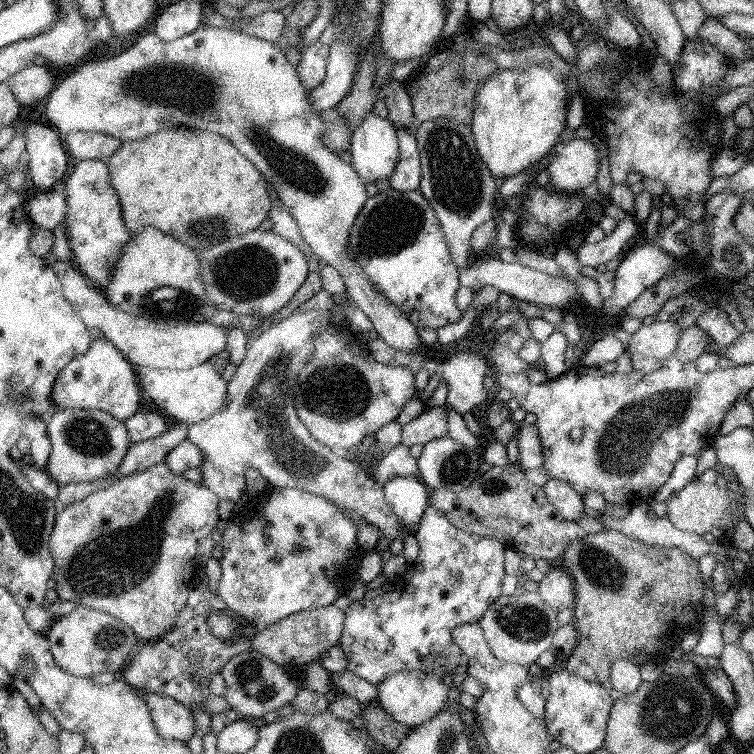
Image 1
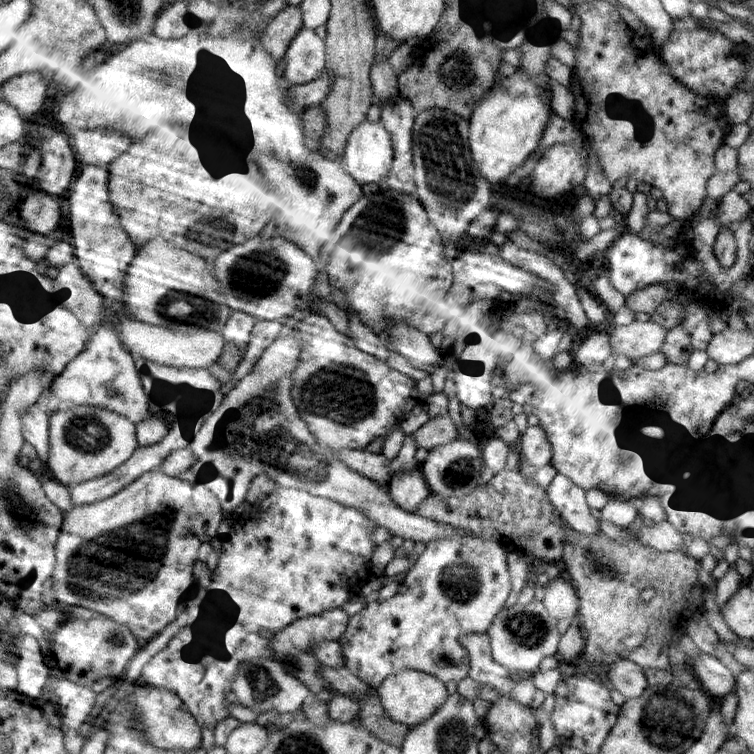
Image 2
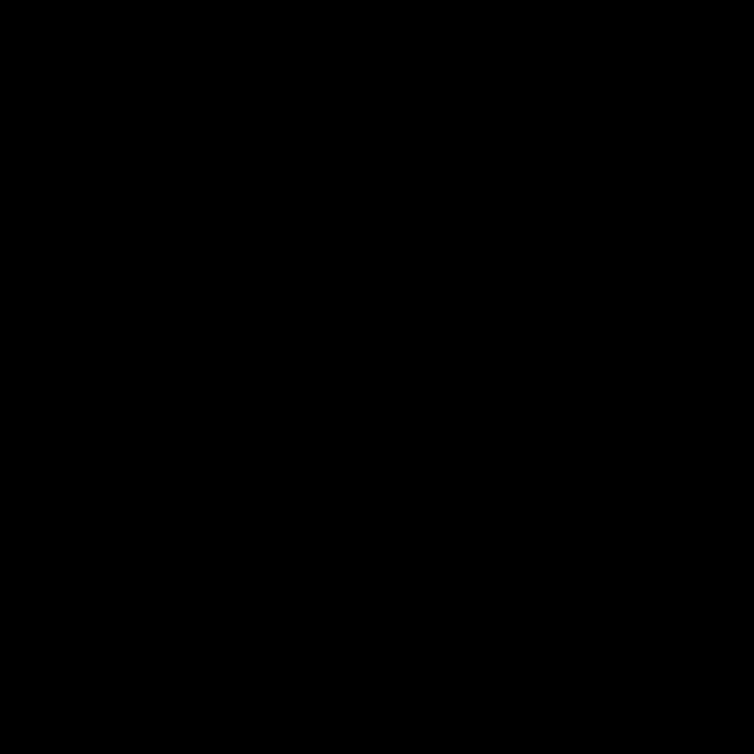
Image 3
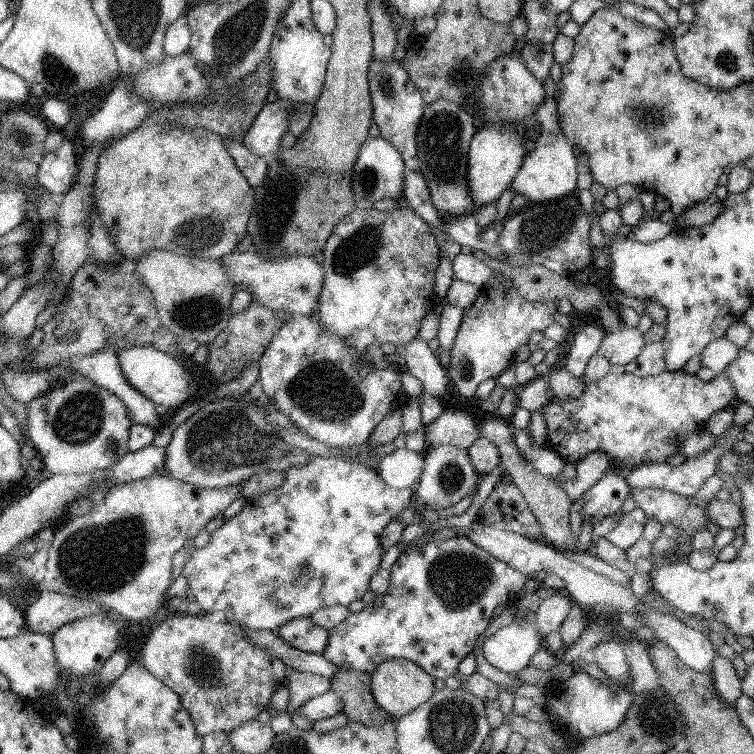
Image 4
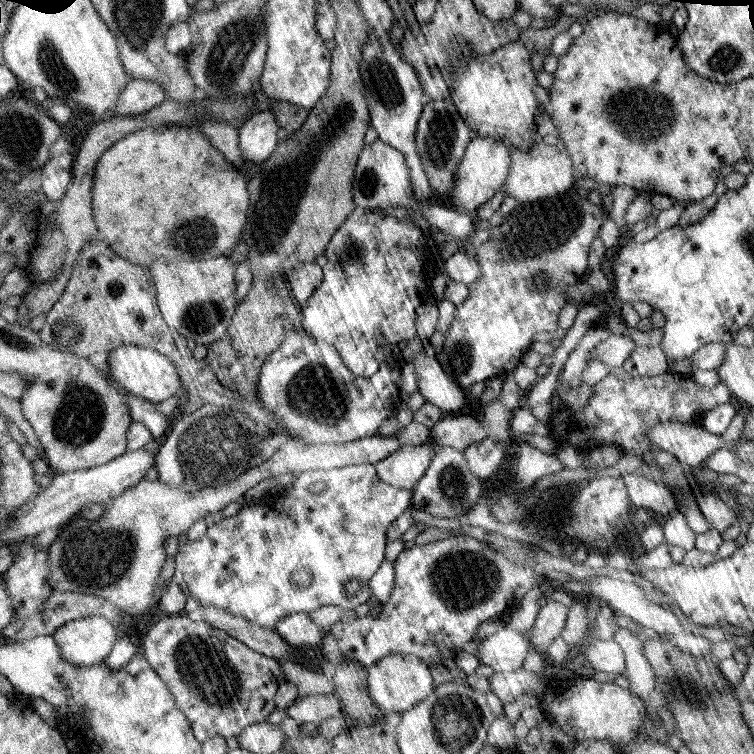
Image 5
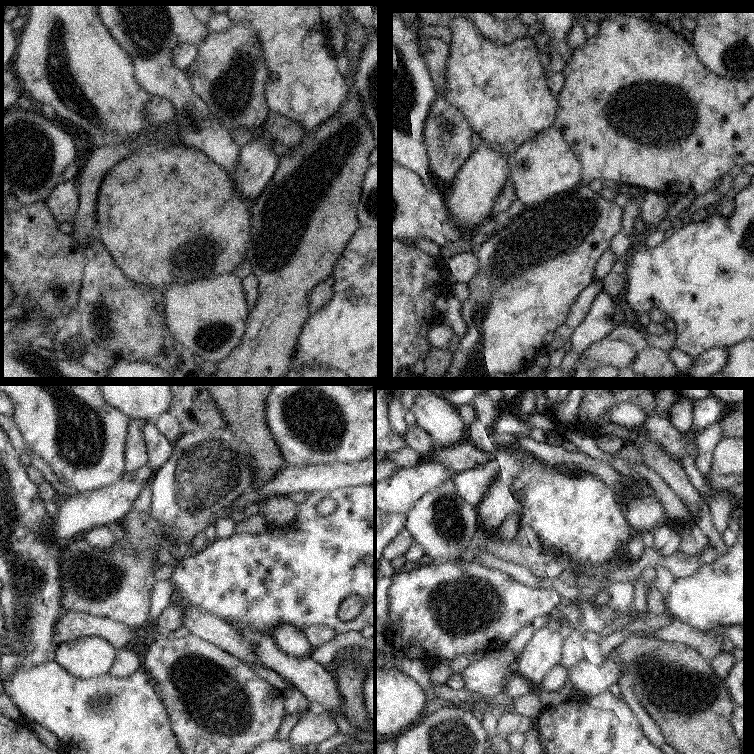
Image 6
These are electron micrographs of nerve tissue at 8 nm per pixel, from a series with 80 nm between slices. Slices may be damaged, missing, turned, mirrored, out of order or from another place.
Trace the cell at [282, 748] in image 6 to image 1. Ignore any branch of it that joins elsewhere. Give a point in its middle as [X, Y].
[239, 738]

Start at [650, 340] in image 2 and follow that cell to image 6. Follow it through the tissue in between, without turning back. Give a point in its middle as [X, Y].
[608, 352]

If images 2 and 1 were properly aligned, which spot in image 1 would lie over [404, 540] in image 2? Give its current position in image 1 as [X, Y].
[399, 537]

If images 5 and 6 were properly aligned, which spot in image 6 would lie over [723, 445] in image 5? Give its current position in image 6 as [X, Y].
[708, 447]

